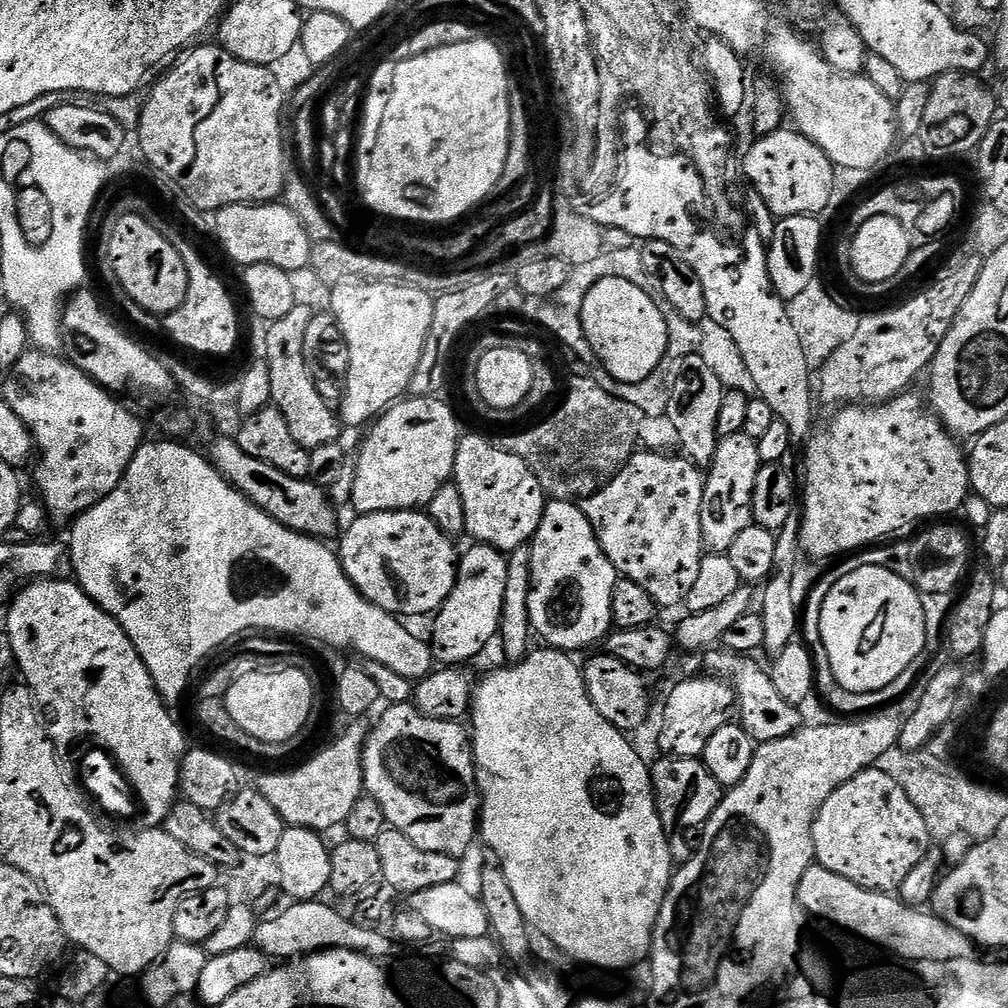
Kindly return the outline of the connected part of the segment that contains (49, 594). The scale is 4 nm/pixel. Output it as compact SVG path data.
M37 578L25 583L11 597L10 603L7 605L9 608L6 635L10 638L10 646L16 655L16 666L19 675L22 677L22 680L24 676L23 683L31 688L33 696L36 697L37 705L44 707L45 704L56 715L52 720L52 724L50 720L50 735L57 745L63 746L67 740L70 740L70 742L80 741L80 732L96 732L96 736L104 736L104 740L108 740L108 744L112 744L112 748L116 748L116 756L120 756L120 760L124 760L124 768L128 768L128 776L132 776L132 780L136 780L136 788L140 788L140 792L144 792L144 804L148 804L148 812L152 812L152 816L148 816L142 821L143 827L160 828L163 825L164 819L170 814L172 805L176 803L178 793L180 792L180 764L184 761L184 753L186 751L184 732L180 729L179 722L168 713L171 712L169 705L165 704L163 698L160 697L160 691L156 689L156 683L150 678L150 670L146 670L138 650L130 642L130 638L122 630L119 622L110 613L103 612L80 589L79 584L71 579L68 579L69 581L56 579Z

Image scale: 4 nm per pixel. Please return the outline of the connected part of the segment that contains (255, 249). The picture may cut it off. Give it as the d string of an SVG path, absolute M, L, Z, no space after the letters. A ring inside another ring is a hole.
M285 203L227 204L216 209L214 219L216 236L225 254L239 266L273 264L293 274L299 273L299 268L309 267L313 243L307 236L303 222Z

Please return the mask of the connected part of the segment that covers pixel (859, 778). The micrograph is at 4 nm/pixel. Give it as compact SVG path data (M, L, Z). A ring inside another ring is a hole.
M875 766L850 778L842 786L838 786L838 790L830 794L830 798L826 798L816 815L812 833L815 863L858 882L863 888L875 888L878 892L886 893L899 889L906 882L907 874L926 855L934 840L934 833L928 828L926 818L910 800L906 790L902 790L902 786L898 786L898 782L890 778L890 774L881 772Z

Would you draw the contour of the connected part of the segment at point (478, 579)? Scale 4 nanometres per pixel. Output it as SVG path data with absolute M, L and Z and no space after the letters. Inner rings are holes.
M476 542L463 549L456 569L456 585L448 600L435 613L430 643L435 659L444 666L464 666L488 643L497 639L506 598L509 557L493 544Z

